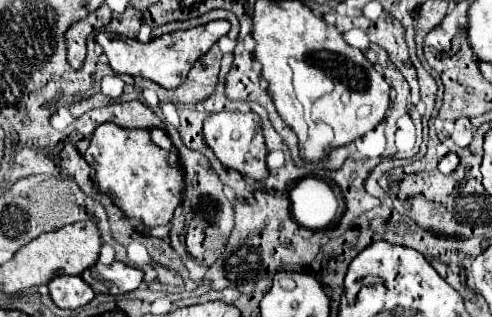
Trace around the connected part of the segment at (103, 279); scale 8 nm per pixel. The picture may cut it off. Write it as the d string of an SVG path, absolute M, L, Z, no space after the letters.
M97 262L83 272L83 280L97 294L125 294L137 290L143 284L143 270L123 262L113 262L111 266Z

